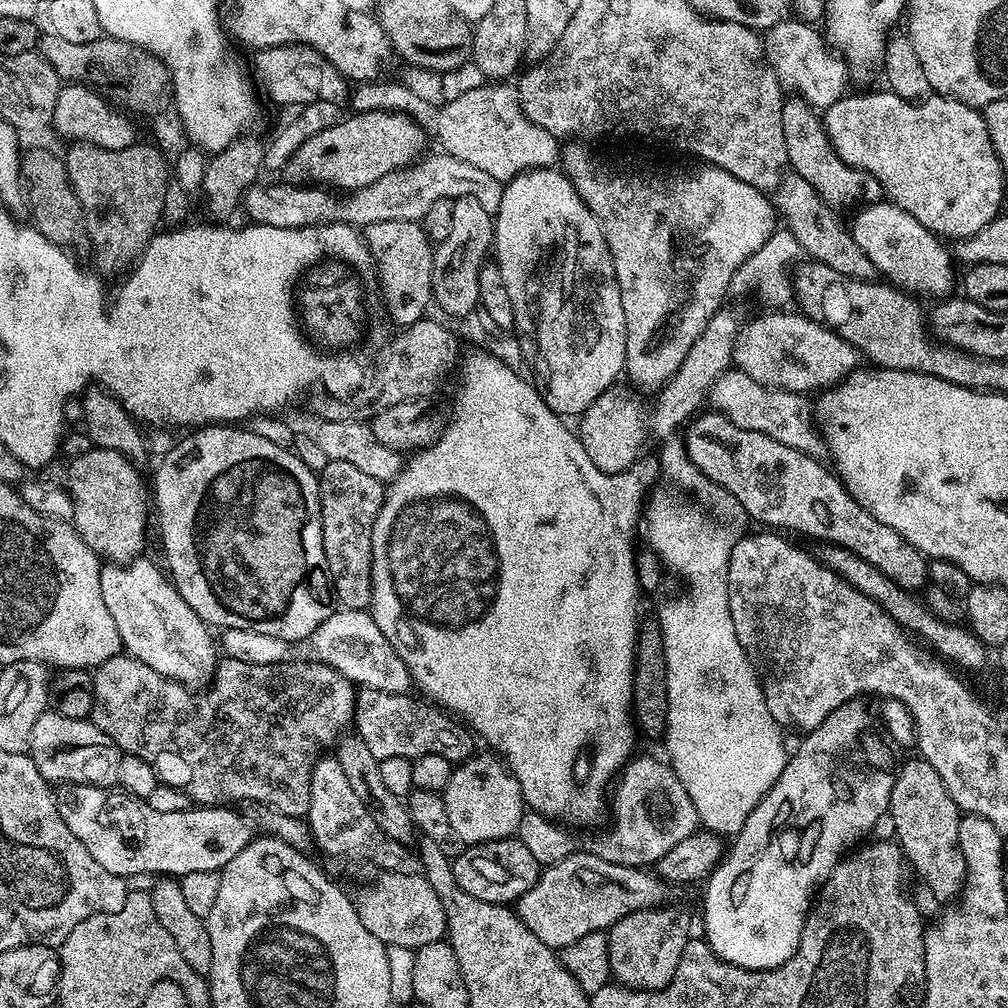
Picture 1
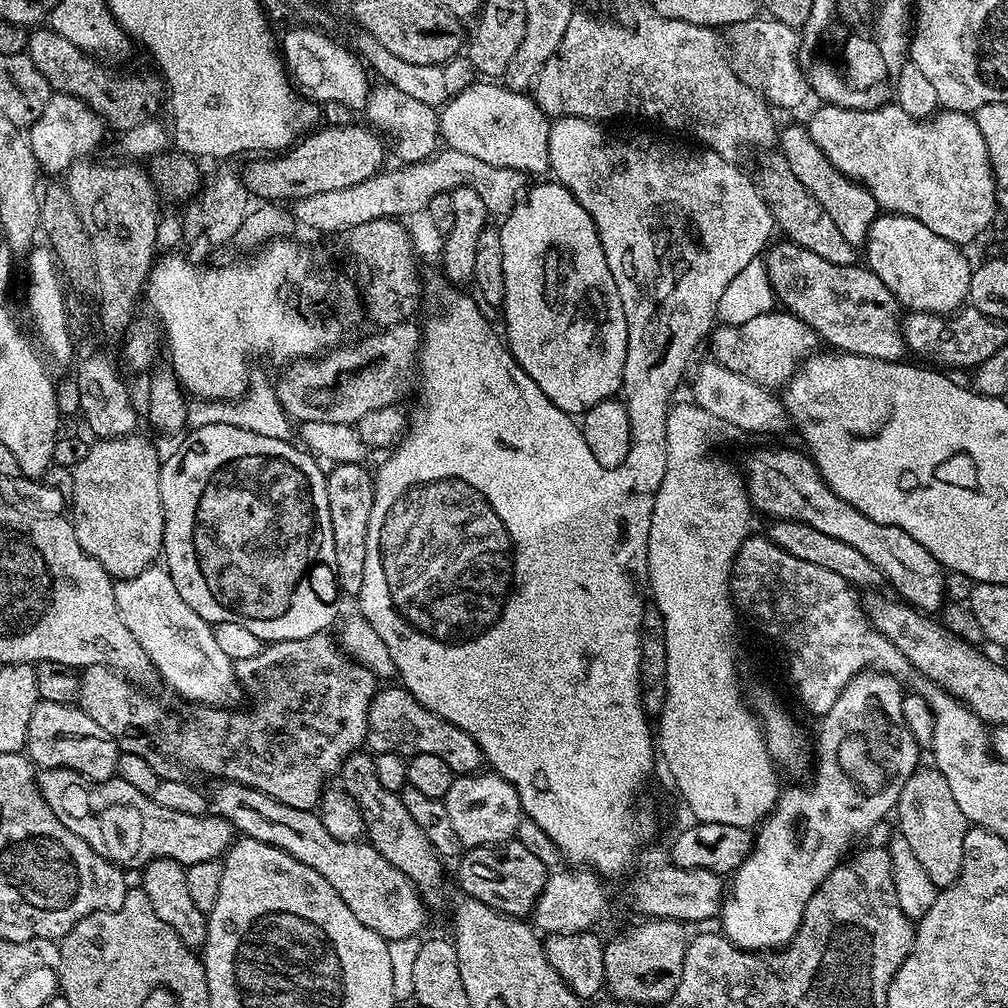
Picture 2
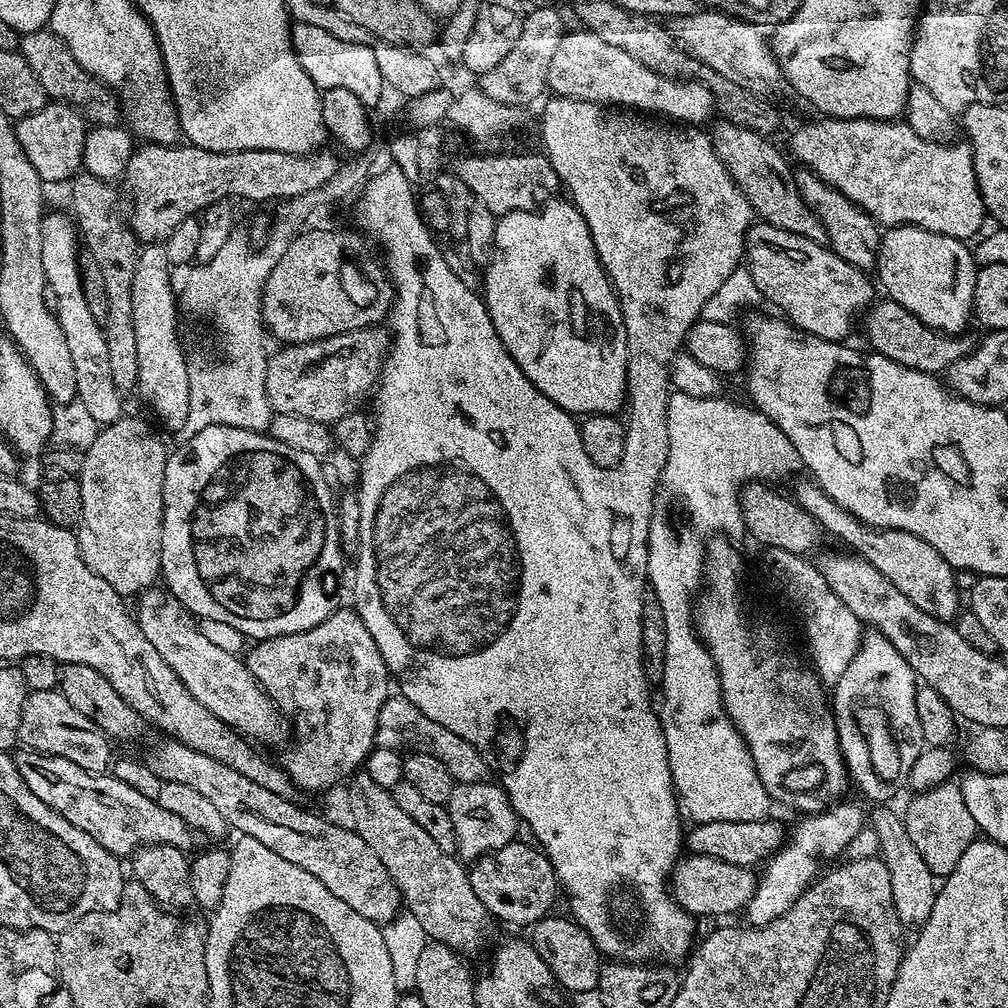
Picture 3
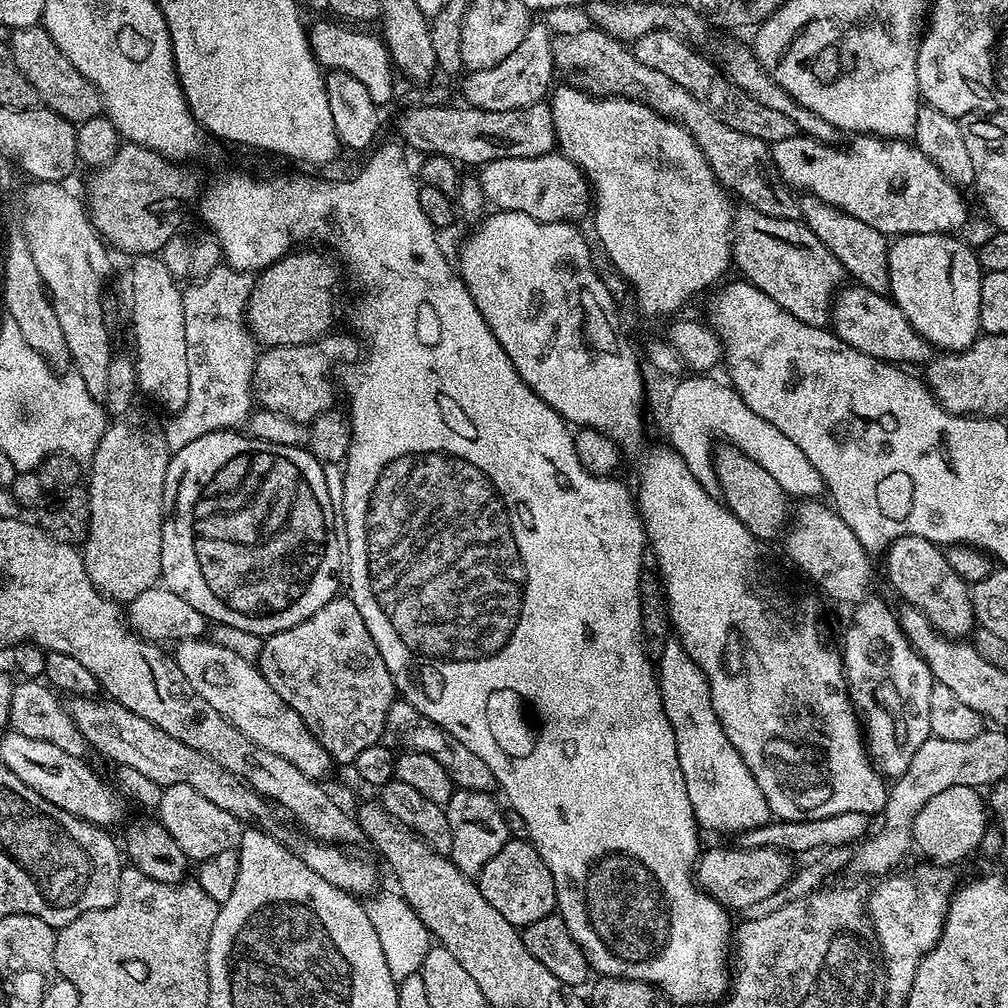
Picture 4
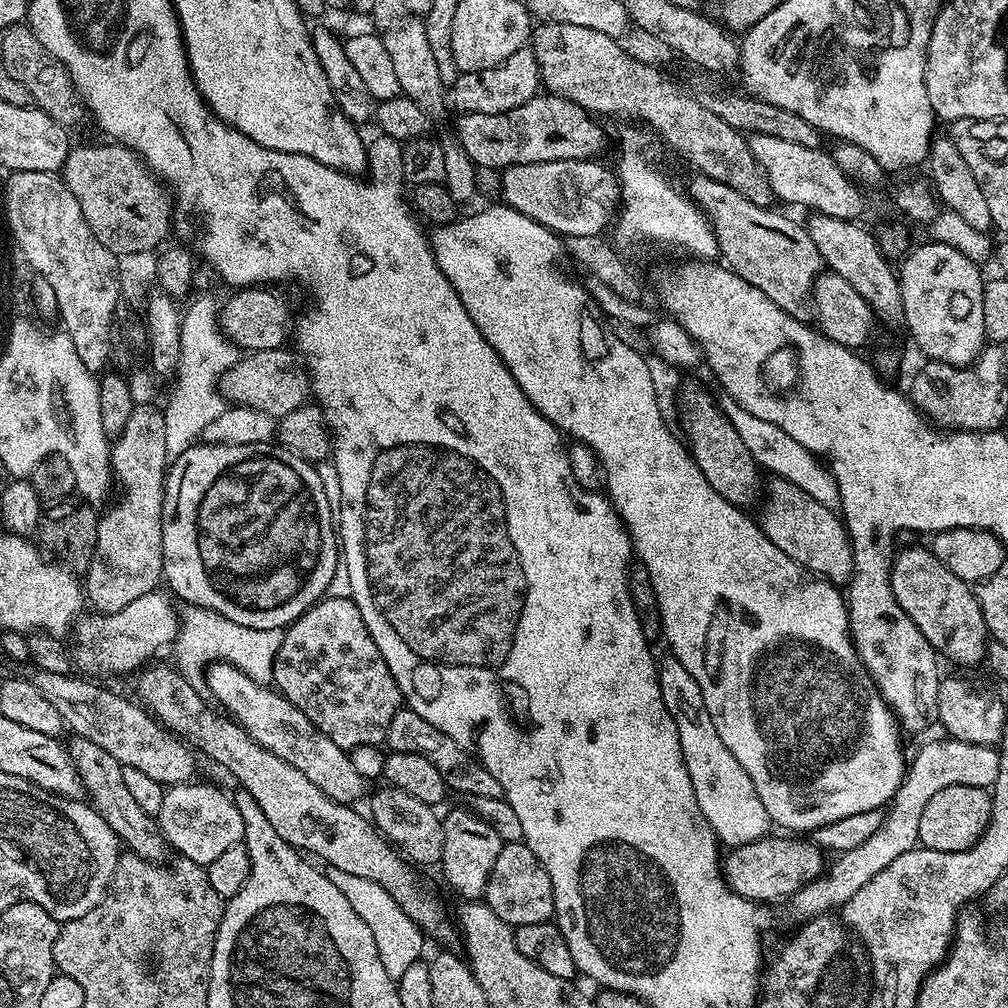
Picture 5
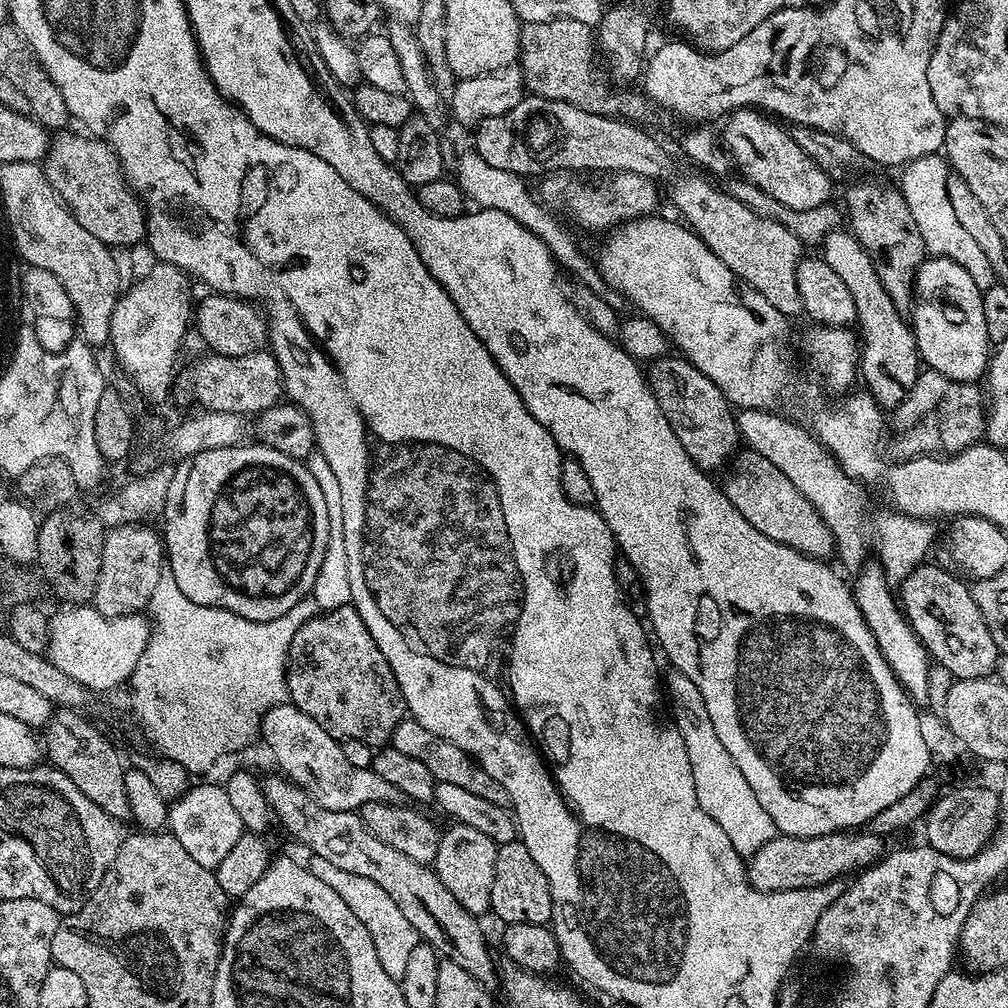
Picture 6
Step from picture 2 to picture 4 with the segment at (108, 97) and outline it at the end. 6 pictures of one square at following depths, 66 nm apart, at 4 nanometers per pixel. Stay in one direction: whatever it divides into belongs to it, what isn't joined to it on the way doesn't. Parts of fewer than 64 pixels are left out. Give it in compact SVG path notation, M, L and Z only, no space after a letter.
M42 26L17 28L8 37L8 49L14 58L14 66L26 74L26 82L34 86L39 103L54 114L66 118L72 124L79 125L101 115L102 101L100 92L83 74L54 46L54 38Z

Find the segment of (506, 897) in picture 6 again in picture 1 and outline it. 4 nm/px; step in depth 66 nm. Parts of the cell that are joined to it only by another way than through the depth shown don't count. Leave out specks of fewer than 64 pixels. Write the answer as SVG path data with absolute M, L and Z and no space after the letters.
M518 838L491 840L485 844L469 844L455 853L451 866L458 886L462 886L466 894L482 902L507 905L511 905L519 900L522 894L526 894L526 890L530 890L530 886L538 882L542 871L541 864L535 860L529 850L526 850L526 846Z

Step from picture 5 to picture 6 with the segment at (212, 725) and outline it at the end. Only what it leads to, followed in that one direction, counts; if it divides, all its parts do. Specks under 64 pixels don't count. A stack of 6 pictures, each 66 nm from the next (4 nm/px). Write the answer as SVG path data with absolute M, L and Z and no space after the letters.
M275 775L264 778L261 788L278 822L280 820L315 855L326 858L339 869L377 882L397 903L417 935L425 943L431 944L443 959L456 962L485 988L495 989L495 984L497 987L500 980L498 966L496 968L487 947L481 921L465 910L454 894L447 890L435 869L415 862L402 850L382 842L373 834L371 827L366 822L364 824L357 811L328 810L295 782L283 775Z

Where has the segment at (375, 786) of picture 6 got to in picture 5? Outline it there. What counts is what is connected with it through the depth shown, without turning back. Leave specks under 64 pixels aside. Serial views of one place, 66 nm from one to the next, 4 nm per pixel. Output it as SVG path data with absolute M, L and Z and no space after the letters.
M213 662L207 665L207 672L208 688L220 702L219 707L236 720L258 746L290 762L338 804L351 805L363 794L366 781L358 770L354 770L351 755L345 749L334 746L332 739L318 731L314 722L310 722L310 718L306 718L306 714L281 696L279 691L268 684L251 680L232 664Z

